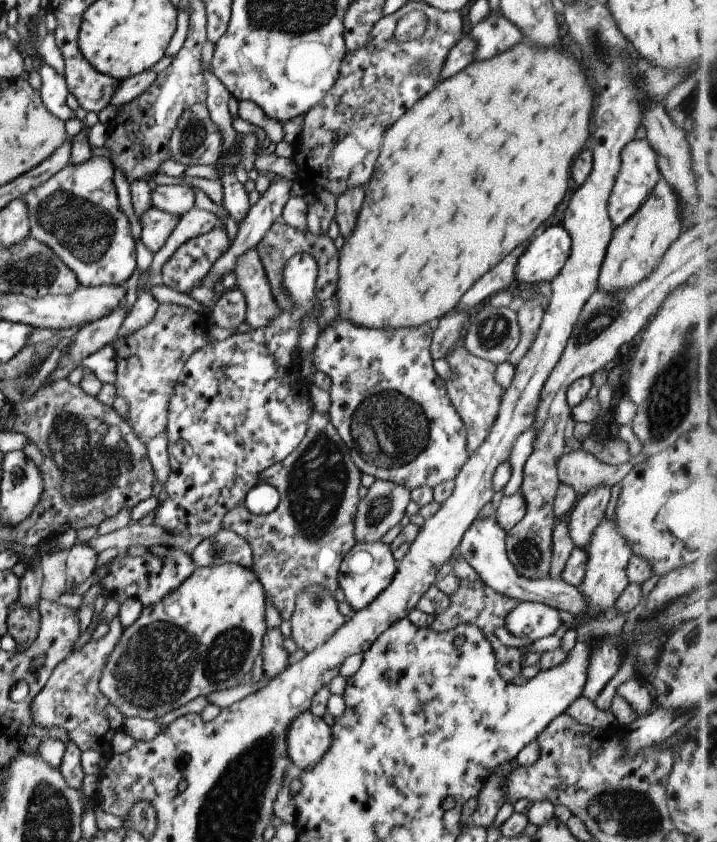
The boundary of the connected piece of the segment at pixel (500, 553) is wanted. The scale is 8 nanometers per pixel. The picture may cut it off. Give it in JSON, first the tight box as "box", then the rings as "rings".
{"box":[458,516,586,615],"rings":[[[493,516],[482,520],[475,520],[463,533],[458,544],[459,554],[465,562],[478,574],[484,585],[492,588],[496,593],[518,601],[538,602],[556,610],[565,610],[569,614],[578,615],[586,609],[586,603],[579,591],[559,579],[545,577],[542,579],[528,579],[521,576],[507,558],[504,547],[506,532],[495,522]]]}

